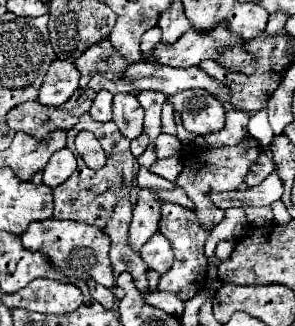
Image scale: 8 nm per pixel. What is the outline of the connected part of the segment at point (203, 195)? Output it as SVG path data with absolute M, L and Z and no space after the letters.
M244 137L238 145L232 145L232 147L208 149L208 147L188 145L188 147L182 147L182 155L184 155L182 157L184 167L182 167L182 173L178 173L174 183L178 187L182 187L186 191L186 195L190 197L190 201L194 203L194 207L196 207L194 211L196 211L200 225L212 229L214 225L218 225L222 221L222 209L212 203L210 193L238 189L238 185L244 183L248 169L252 167L252 163L256 163L256 159L260 155L260 143L254 137Z

